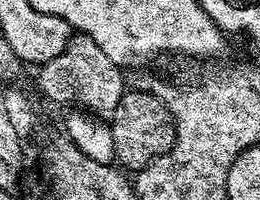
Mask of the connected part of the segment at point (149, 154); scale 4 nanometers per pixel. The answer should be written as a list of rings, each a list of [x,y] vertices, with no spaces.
[[[131,88],[125,92],[120,103],[116,104],[114,111],[109,114],[108,124],[115,143],[114,161],[126,171],[148,167],[148,163],[167,153],[176,139],[174,116],[160,98],[145,93],[143,89]]]

